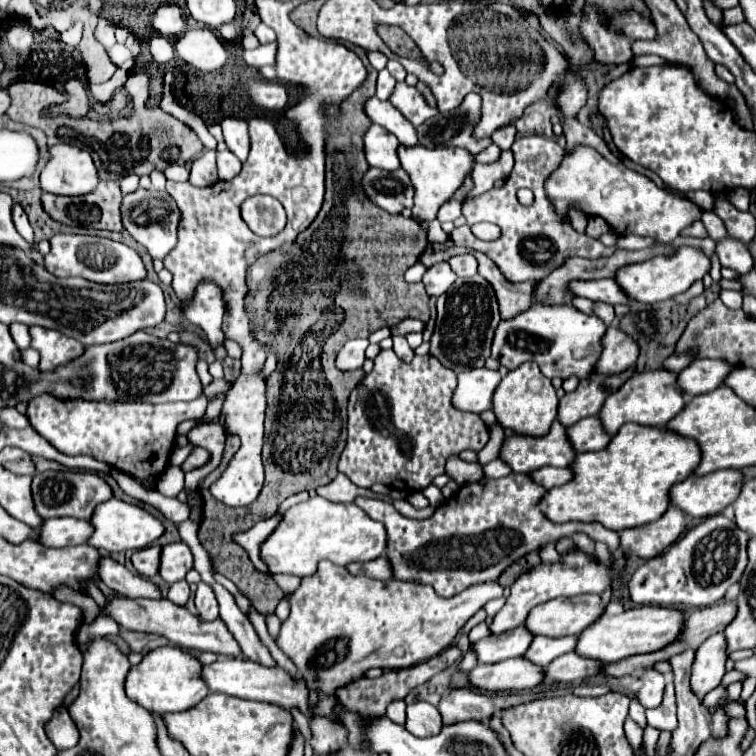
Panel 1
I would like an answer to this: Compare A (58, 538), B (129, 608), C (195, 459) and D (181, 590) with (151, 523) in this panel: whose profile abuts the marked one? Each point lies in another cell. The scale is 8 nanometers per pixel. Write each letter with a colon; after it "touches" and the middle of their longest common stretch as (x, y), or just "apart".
A: touches (91, 532)
B: apart
C: apart
D: apart

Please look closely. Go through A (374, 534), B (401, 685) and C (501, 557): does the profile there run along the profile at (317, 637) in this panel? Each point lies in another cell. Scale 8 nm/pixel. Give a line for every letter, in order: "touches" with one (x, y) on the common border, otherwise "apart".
A: touches (320, 561)
B: touches (421, 662)
C: touches (438, 593)

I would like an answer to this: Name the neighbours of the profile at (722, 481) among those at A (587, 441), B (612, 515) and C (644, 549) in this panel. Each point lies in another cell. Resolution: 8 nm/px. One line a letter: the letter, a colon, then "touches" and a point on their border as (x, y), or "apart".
A: apart
B: touches (674, 485)
C: touches (679, 508)

